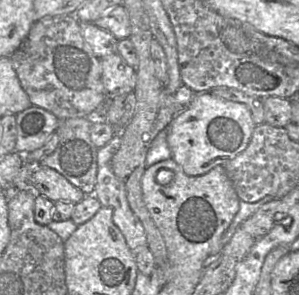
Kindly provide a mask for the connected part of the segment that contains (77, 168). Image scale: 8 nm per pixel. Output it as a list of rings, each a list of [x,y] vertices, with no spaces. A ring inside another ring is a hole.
[[[95,116],[59,120],[55,131],[59,139],[58,145],[53,153],[37,164],[58,172],[73,186],[80,189],[85,196],[93,194],[97,176],[98,148],[92,143],[89,132],[94,118]]]

